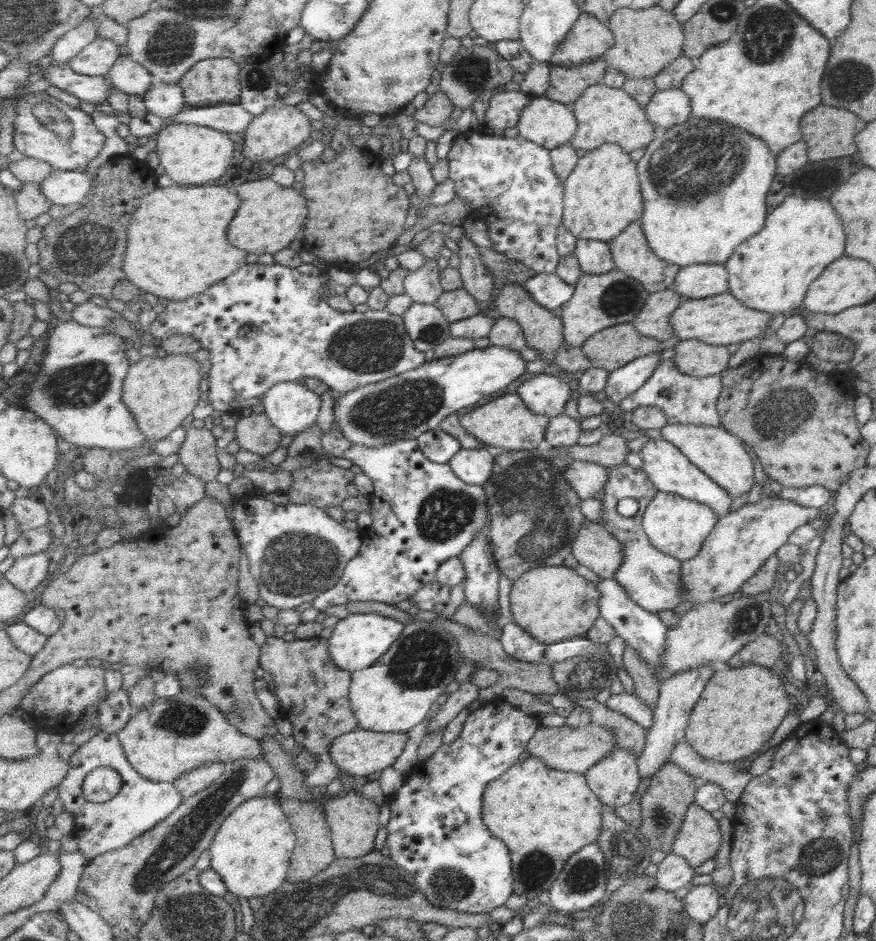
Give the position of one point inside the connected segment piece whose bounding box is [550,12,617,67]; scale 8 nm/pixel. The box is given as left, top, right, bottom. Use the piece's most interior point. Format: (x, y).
(591, 38)

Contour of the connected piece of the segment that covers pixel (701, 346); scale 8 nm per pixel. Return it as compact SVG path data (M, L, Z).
M694 339L681 340L675 347L673 359L684 374L704 377L722 373L730 367L731 355L726 346Z

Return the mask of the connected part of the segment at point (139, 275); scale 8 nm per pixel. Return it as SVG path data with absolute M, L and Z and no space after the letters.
M202 185L192 187L158 187L154 194L148 194L131 220L126 266L128 279L136 286L152 293L163 301L187 299L195 294L206 292L211 286L232 277L243 269L250 252L228 242L228 228L242 208L242 198L236 190L226 186Z

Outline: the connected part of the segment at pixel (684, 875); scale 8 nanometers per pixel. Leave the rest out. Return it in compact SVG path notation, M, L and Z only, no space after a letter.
M670 853L660 863L657 877L660 879L660 888L677 893L682 888L690 889L696 874L696 870L685 856Z

